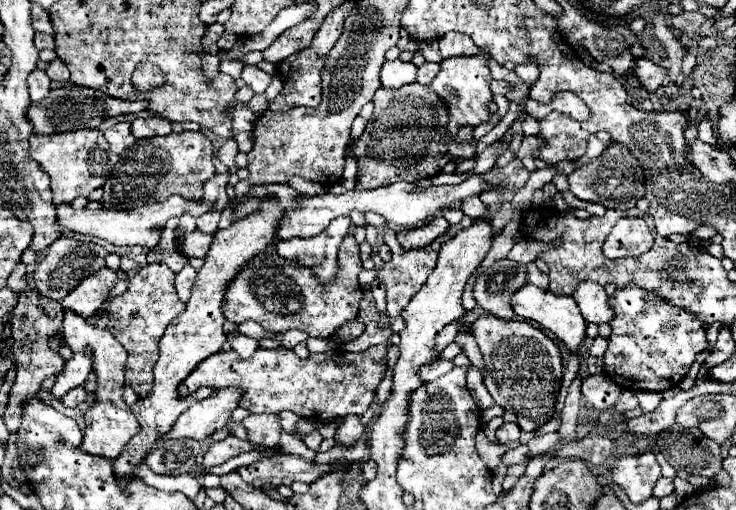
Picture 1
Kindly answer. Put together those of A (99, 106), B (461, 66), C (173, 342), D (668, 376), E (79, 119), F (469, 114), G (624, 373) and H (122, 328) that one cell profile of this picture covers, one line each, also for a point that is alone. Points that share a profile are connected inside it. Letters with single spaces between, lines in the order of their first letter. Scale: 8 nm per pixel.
A E
B F
C
D G
H

